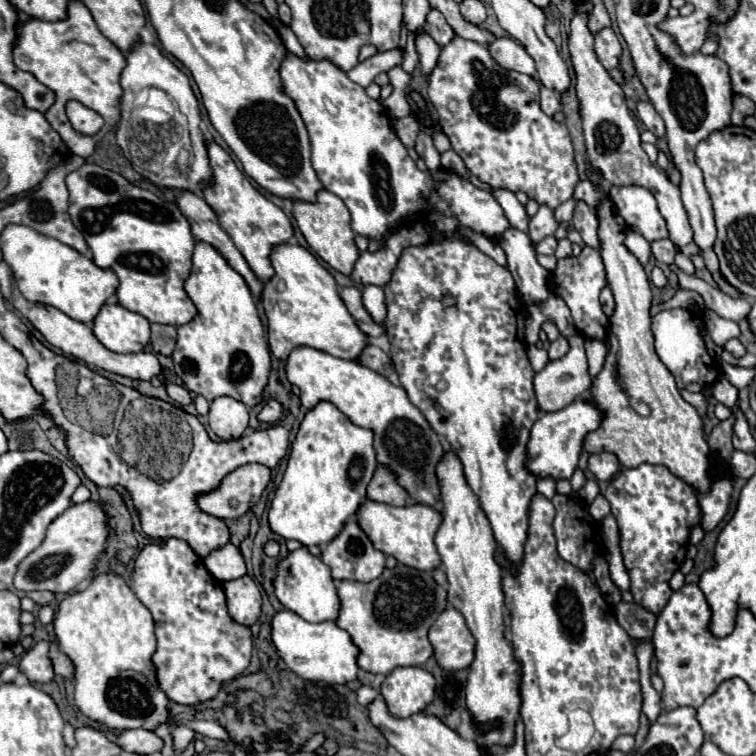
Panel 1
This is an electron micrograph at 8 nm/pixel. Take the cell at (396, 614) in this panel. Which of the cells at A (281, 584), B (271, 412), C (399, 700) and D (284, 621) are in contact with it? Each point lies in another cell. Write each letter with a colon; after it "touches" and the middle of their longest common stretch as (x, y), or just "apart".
A: touches (338, 600)
B: apart
C: touches (404, 666)
D: touches (351, 642)

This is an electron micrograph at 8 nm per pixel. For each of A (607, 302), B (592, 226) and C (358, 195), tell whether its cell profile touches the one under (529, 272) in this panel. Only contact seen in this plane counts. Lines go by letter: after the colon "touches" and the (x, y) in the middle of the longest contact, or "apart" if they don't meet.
A: apart
B: apart
C: touches (502, 234)

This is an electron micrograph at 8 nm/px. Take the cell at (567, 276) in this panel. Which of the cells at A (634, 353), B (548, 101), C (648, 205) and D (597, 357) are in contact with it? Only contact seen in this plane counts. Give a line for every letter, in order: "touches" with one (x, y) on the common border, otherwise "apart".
A: touches (604, 267)
B: apart
C: apart
D: touches (596, 339)

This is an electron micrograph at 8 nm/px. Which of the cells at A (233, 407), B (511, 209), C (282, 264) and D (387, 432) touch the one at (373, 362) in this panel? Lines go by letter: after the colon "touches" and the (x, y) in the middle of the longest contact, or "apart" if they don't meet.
A: apart
B: apart
C: touches (361, 351)
D: touches (371, 369)

